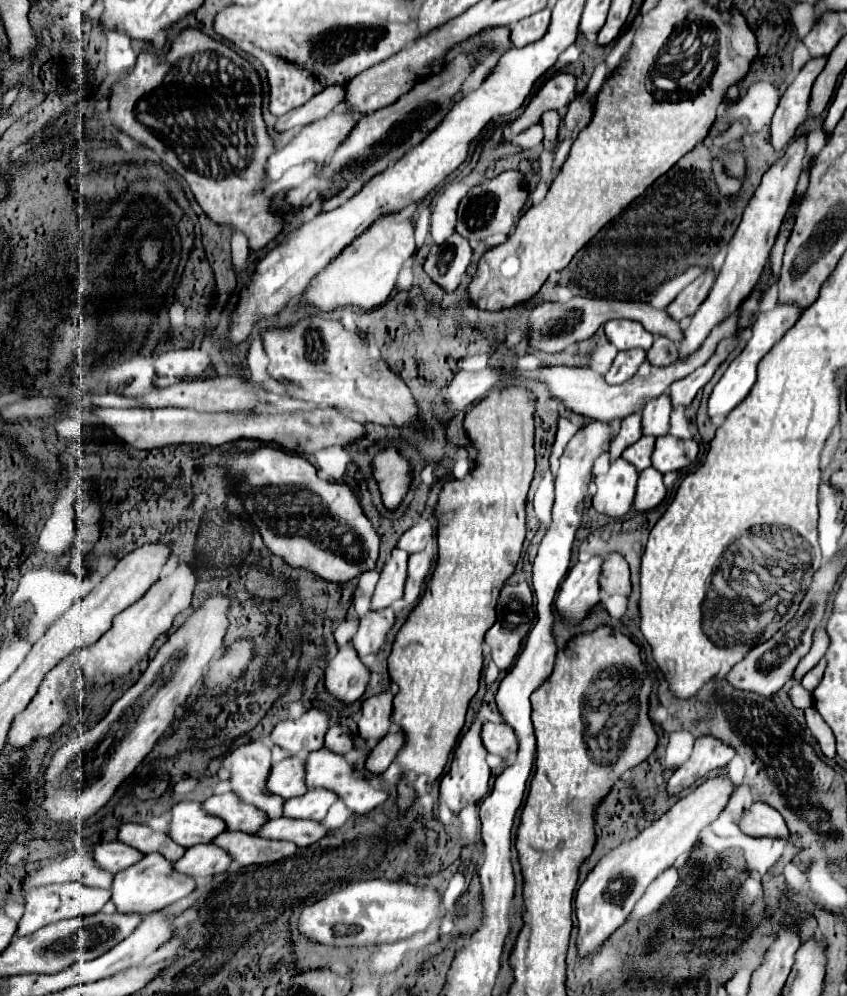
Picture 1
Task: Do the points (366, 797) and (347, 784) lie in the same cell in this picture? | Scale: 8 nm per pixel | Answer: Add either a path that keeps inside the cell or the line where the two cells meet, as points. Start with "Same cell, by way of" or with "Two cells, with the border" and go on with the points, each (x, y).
Same cell, by way of (368, 793)

